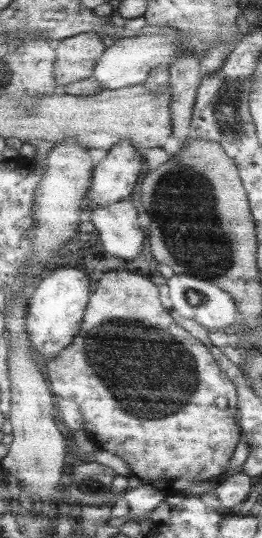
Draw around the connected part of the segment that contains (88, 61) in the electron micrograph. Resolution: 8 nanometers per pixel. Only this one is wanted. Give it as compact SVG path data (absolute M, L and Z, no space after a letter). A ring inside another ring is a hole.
M85 32L70 36L54 43L54 46L56 61L53 65L53 74L58 87L91 77L96 62L106 49L101 36L96 32Z

